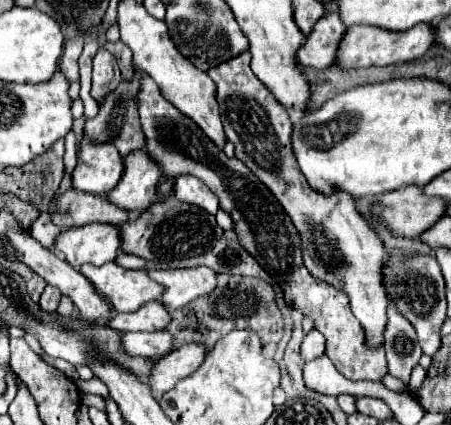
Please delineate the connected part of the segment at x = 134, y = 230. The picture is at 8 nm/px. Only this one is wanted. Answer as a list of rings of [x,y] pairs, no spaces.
[[[174,197],[164,199],[160,203],[152,203],[148,209],[144,209],[138,217],[130,217],[128,221],[120,223],[120,241],[122,251],[130,255],[138,255],[146,261],[176,261],[176,259],[188,259],[194,255],[202,255],[204,251],[210,251],[222,237],[222,227],[216,223],[214,215],[200,211],[194,205],[182,203]]]

